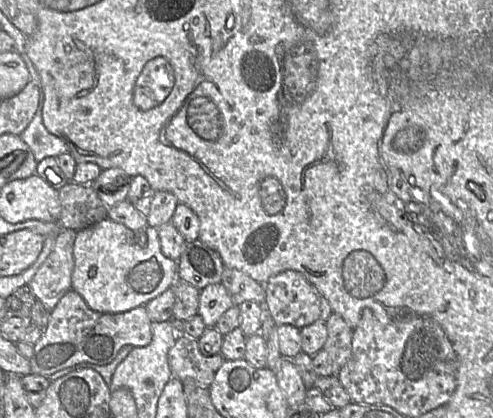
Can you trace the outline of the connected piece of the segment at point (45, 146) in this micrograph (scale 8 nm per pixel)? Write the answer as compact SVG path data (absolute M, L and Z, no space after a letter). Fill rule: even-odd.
M41 96L40 104L34 118L19 135L31 149L37 162L40 162L46 157L56 157L60 154L69 153L67 144L45 128L42 119L42 104L43 97Z

